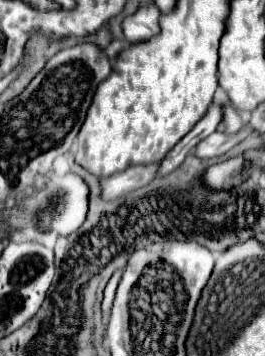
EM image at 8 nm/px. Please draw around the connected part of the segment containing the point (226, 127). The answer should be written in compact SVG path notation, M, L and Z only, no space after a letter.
M229 105L225 107L225 119L221 119L221 123L217 125L217 131L223 131L223 133L237 133L243 125L243 119L241 115Z

